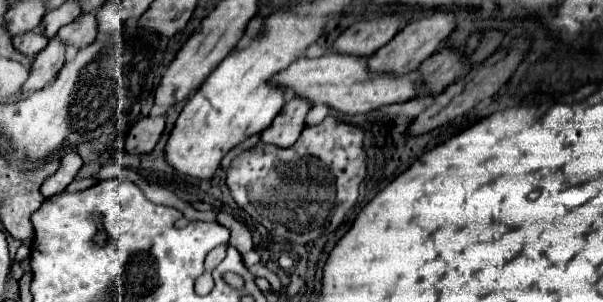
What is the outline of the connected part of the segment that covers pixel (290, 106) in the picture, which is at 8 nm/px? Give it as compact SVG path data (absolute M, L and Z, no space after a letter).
M298 97L286 101L282 111L272 121L272 125L260 133L260 141L278 147L294 145L304 129L304 119L308 111L310 105L306 105L306 101L298 101Z

